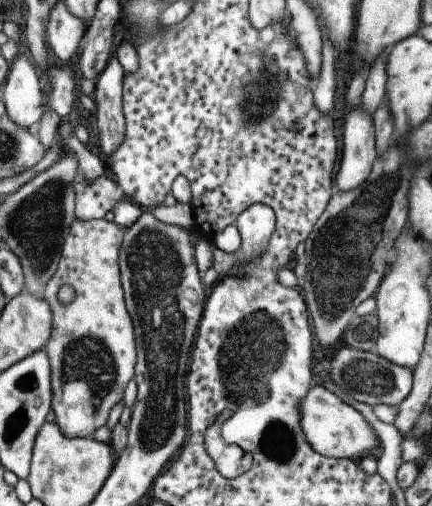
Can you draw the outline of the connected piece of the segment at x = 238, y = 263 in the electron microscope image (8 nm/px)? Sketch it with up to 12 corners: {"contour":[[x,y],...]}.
{"contour":[[254,205],[236,225],[236,253],[216,247],[220,277],[246,271],[266,253],[278,225],[270,205]]}

